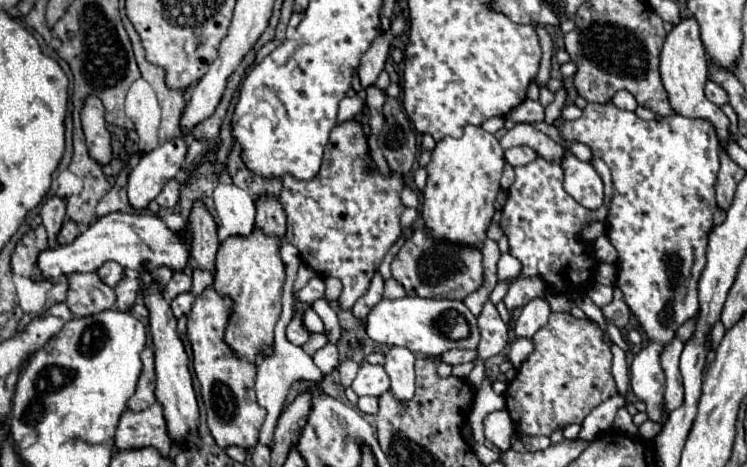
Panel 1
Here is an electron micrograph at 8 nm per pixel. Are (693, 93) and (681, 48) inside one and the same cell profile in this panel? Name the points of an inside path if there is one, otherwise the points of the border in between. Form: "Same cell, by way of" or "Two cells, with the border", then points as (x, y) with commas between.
Same cell, by way of (685, 71)

